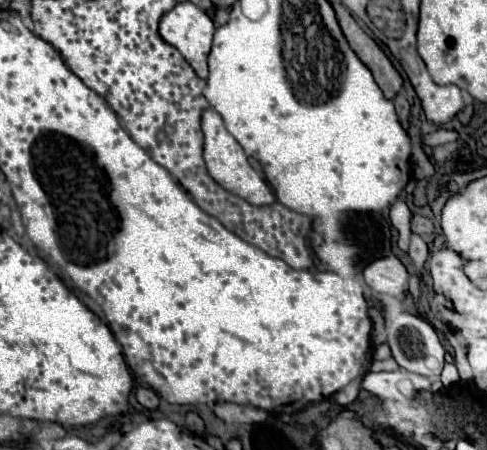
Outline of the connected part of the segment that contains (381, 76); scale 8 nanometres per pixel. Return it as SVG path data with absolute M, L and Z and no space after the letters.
M349 18L345 24L341 24L341 30L343 30L345 38L349 40L353 52L359 56L359 60L371 70L371 74L375 76L375 82L381 86L385 96L389 100L393 100L393 94L399 92L399 88L403 84L403 78L395 70L391 60L375 44L375 40L361 30L361 26L353 18Z

